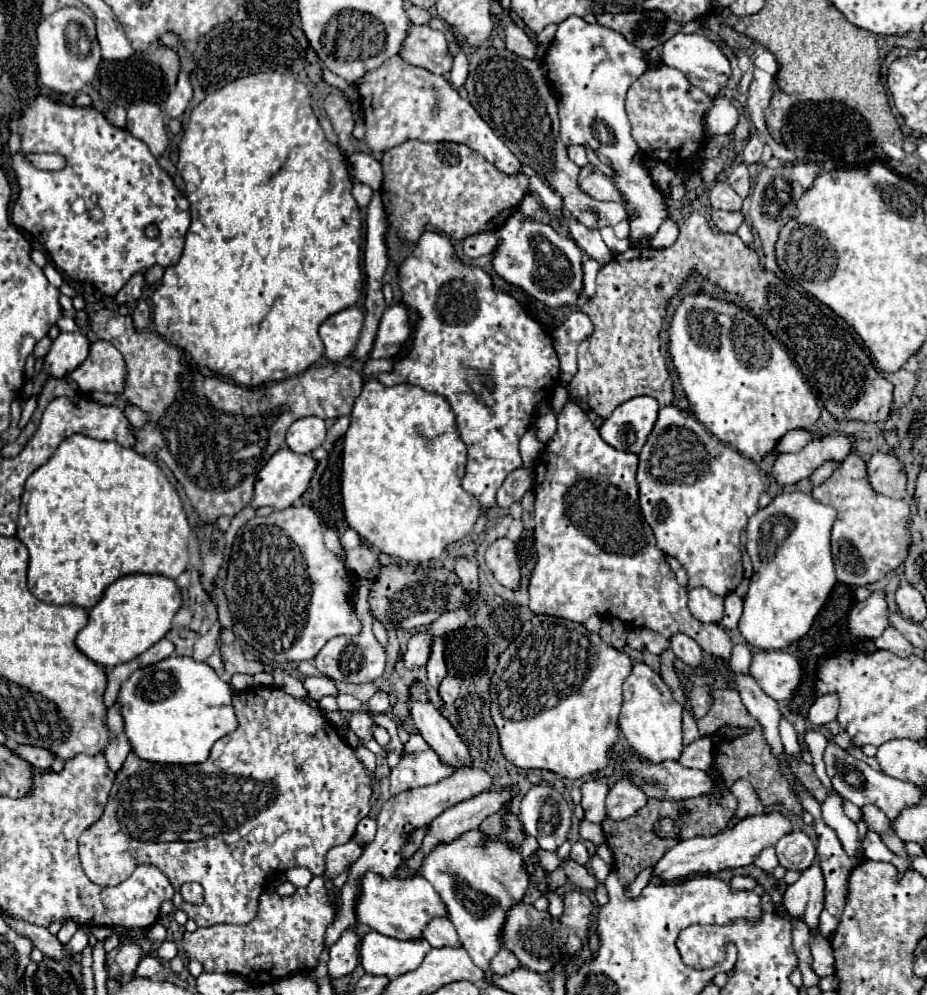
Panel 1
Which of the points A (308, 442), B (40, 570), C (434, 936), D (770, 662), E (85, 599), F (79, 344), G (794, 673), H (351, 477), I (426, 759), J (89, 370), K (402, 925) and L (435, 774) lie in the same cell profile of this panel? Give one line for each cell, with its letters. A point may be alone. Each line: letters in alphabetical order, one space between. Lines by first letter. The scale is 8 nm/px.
A
B E
C
D G
F
H
I L
J
K

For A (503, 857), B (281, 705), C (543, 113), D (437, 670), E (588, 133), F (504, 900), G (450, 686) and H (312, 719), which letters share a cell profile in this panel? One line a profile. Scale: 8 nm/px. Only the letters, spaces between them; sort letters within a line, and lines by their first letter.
A F
B H
C
D
E
G

